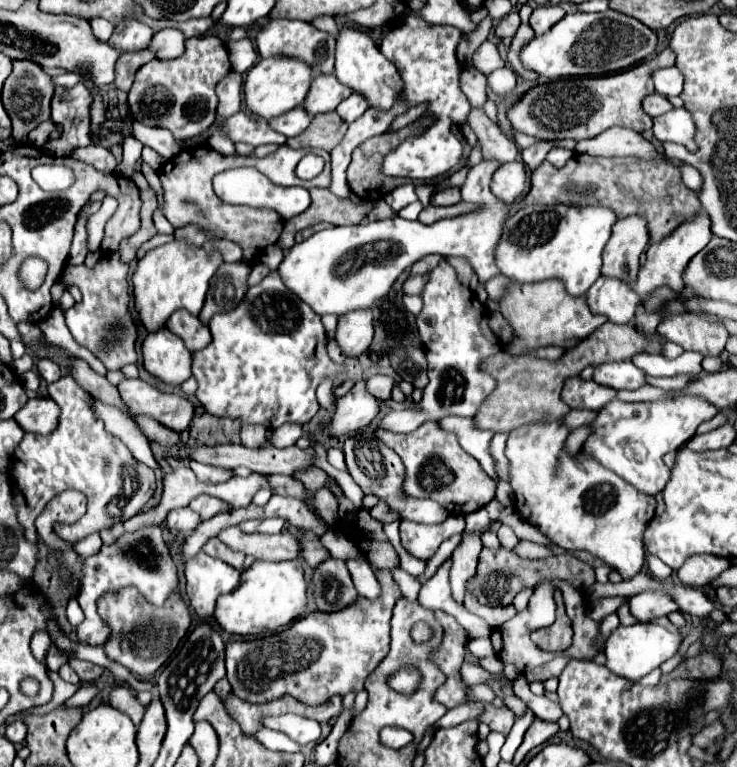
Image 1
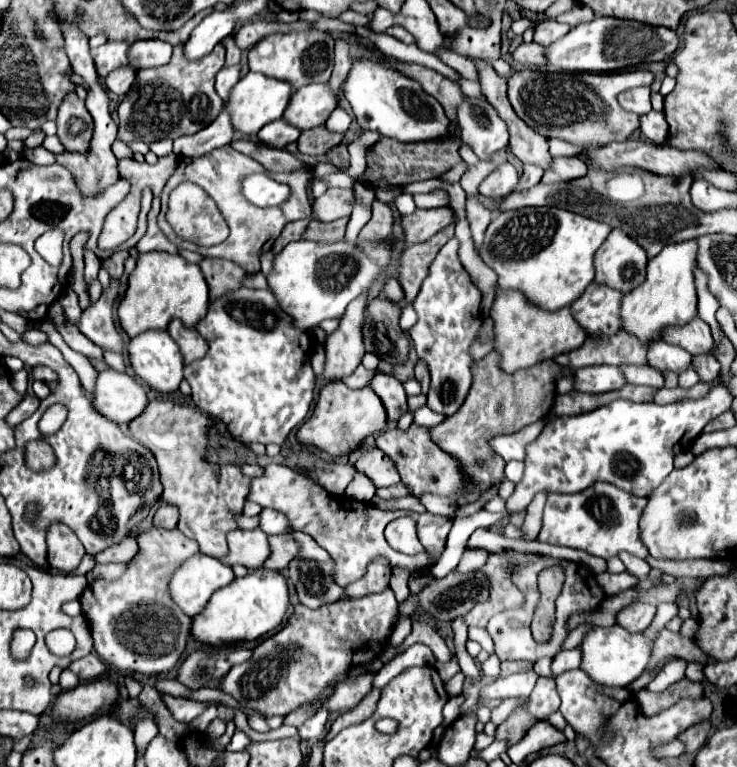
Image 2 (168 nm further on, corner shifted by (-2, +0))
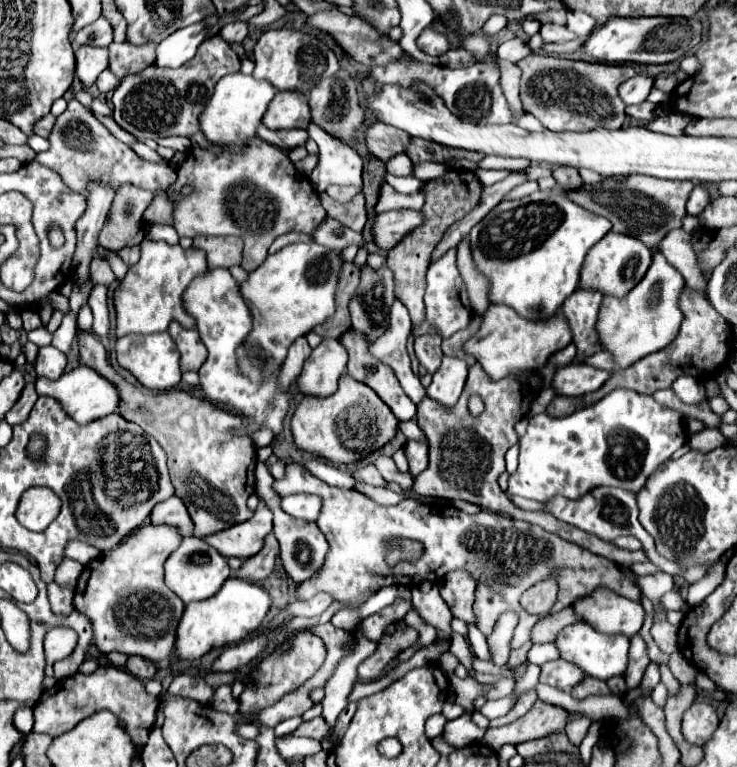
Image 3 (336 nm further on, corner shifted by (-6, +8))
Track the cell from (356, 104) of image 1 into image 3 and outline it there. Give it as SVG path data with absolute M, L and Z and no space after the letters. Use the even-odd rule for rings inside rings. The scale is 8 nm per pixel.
M315 123L307 129L309 137L319 145L319 163L315 167L315 189L323 193L327 185L355 185L363 187L363 161L353 151L339 143L333 135L325 135Z

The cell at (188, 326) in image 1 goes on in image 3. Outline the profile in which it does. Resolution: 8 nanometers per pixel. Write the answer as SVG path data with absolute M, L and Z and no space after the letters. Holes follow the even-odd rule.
M171 321L167 333L179 349L181 371L197 371L207 357L207 349L201 343L199 333L195 329L183 329L177 321Z

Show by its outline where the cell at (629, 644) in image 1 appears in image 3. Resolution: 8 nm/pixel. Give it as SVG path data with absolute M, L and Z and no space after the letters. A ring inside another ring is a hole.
M571 623L565 629L561 629L555 637L555 647L559 655L577 665L585 675L595 677L595 679L611 679L615 675L623 675L627 669L627 653L629 653L629 639L623 635L603 635L595 631L587 623Z

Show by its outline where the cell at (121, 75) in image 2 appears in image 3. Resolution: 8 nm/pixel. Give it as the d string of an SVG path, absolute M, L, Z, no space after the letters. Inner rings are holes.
M103 71L101 75L99 75L99 79L95 81L95 87L97 87L97 91L99 93L109 93L109 91L115 91L115 87L119 85L119 81L117 81L117 77L111 73L111 71Z

